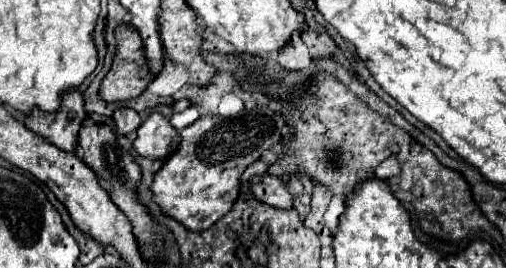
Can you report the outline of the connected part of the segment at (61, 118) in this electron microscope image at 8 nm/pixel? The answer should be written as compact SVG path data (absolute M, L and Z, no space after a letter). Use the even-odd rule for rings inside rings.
M68 91L64 93L64 107L60 107L60 111L44 113L44 111L34 109L30 115L18 113L18 117L26 119L26 127L30 127L30 131L48 139L58 149L66 153L76 153L78 131L88 119L88 113L84 109L82 93ZM42 119L48 119L48 123L42 123Z

